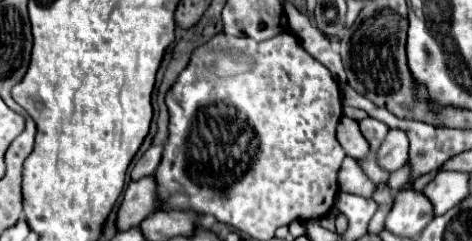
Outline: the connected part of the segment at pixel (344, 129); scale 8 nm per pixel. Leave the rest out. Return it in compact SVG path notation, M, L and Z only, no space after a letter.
M342 117L338 125L338 141L344 147L346 155L354 157L356 161L362 161L370 153L370 145L359 129L359 124L350 117Z

